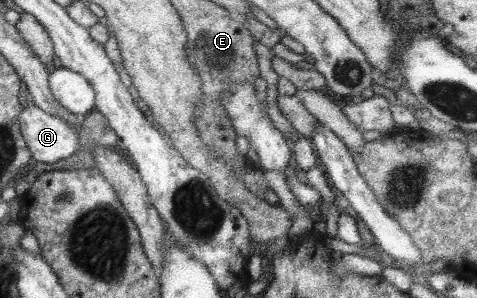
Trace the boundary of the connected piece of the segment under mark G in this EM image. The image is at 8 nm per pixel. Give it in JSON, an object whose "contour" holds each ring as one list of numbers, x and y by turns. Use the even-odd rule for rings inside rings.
{"contour":[[33,102,20,109,19,131,31,158,54,163,79,150,76,129,60,117,41,111]]}

